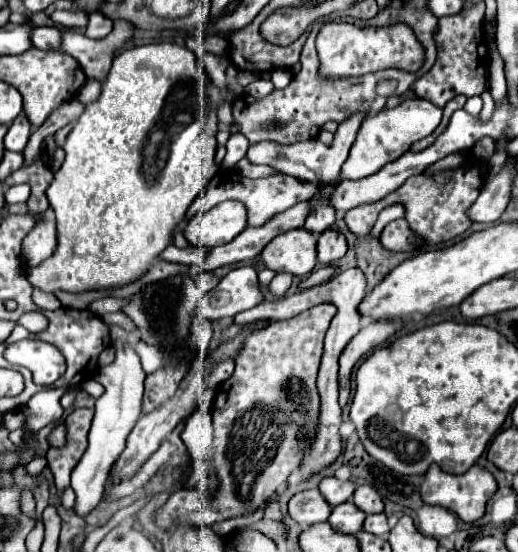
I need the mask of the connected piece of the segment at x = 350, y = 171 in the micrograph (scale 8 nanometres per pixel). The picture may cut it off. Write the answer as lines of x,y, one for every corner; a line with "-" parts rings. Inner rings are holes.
407,98
397,108
381,110
373,116
367,116
357,132
357,140
353,142
349,156
341,168
339,180
361,180
375,174
385,164
397,160
403,152
411,148
413,142
429,136
441,122
443,110
433,102
421,98

